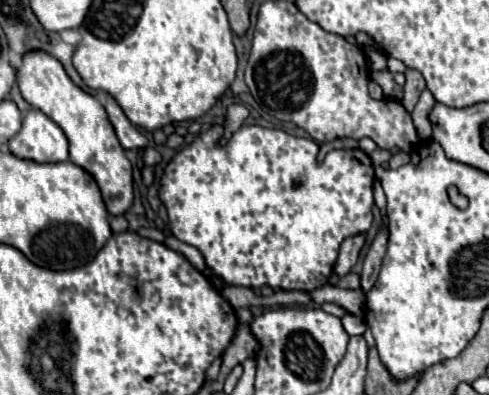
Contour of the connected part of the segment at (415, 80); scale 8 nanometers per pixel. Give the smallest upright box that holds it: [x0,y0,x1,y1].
[400,69,426,109]

